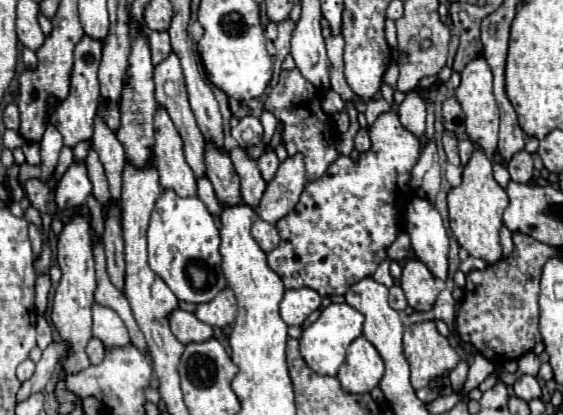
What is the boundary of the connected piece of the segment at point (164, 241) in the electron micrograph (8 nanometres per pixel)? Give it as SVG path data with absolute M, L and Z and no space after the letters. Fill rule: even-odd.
M165 190L155 202L147 242L151 270L163 278L179 300L203 304L215 298L215 294L227 286L221 268L217 278L217 266L221 266L219 230L213 224L213 216L197 196L179 198L173 190Z

